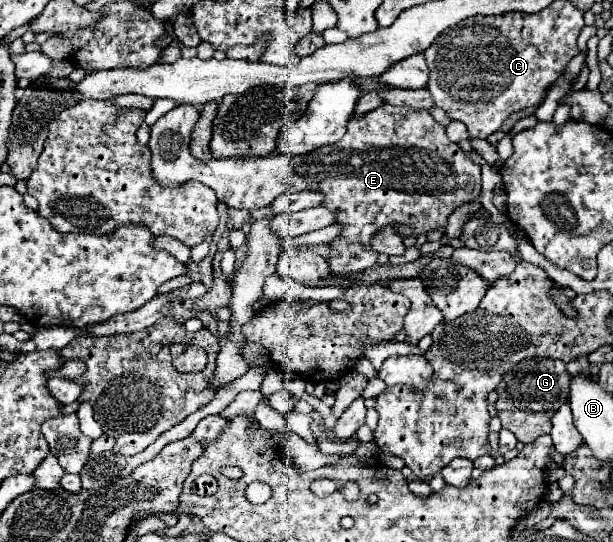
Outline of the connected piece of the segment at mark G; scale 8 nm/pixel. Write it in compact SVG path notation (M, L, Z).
M531 358L519 362L513 366L513 370L501 376L499 386L495 388L499 394L495 406L503 428L511 430L521 444L531 444L535 438L549 434L551 416L567 402L569 384L571 374L565 370L565 364L561 360Z

